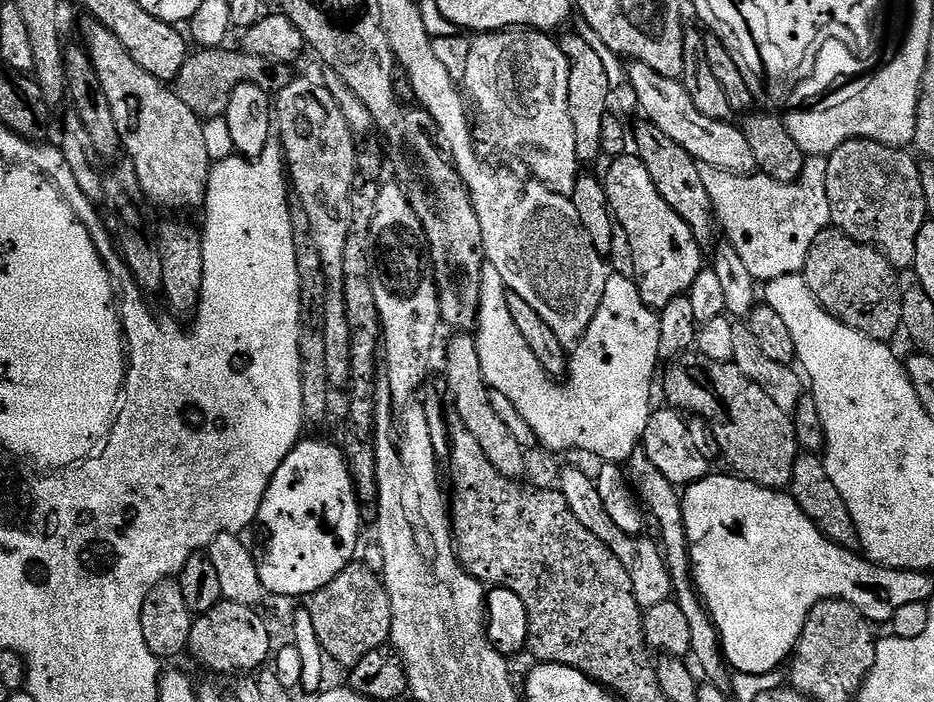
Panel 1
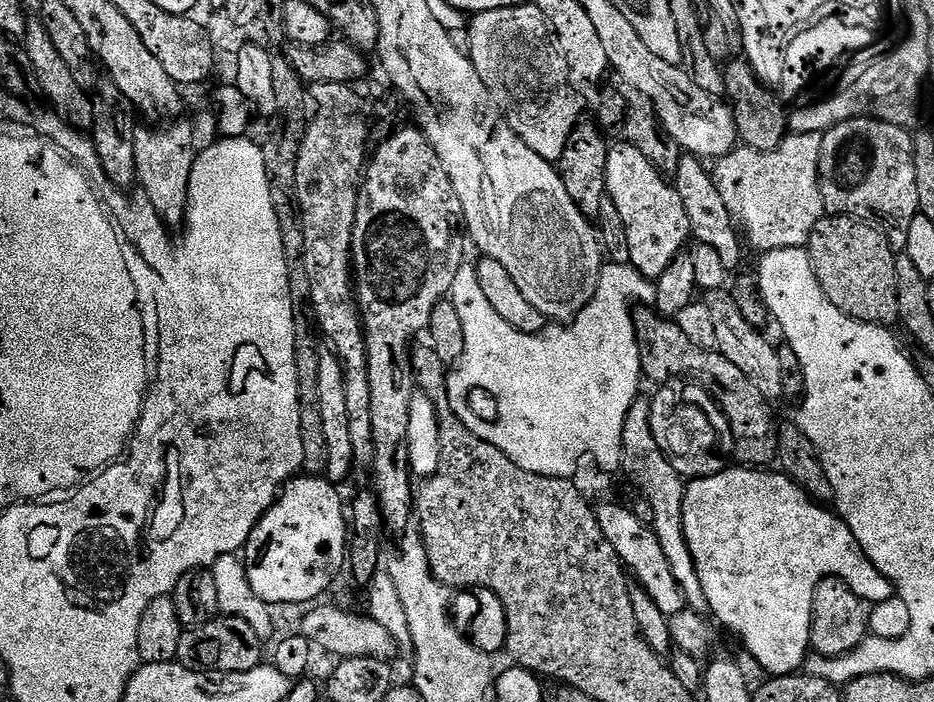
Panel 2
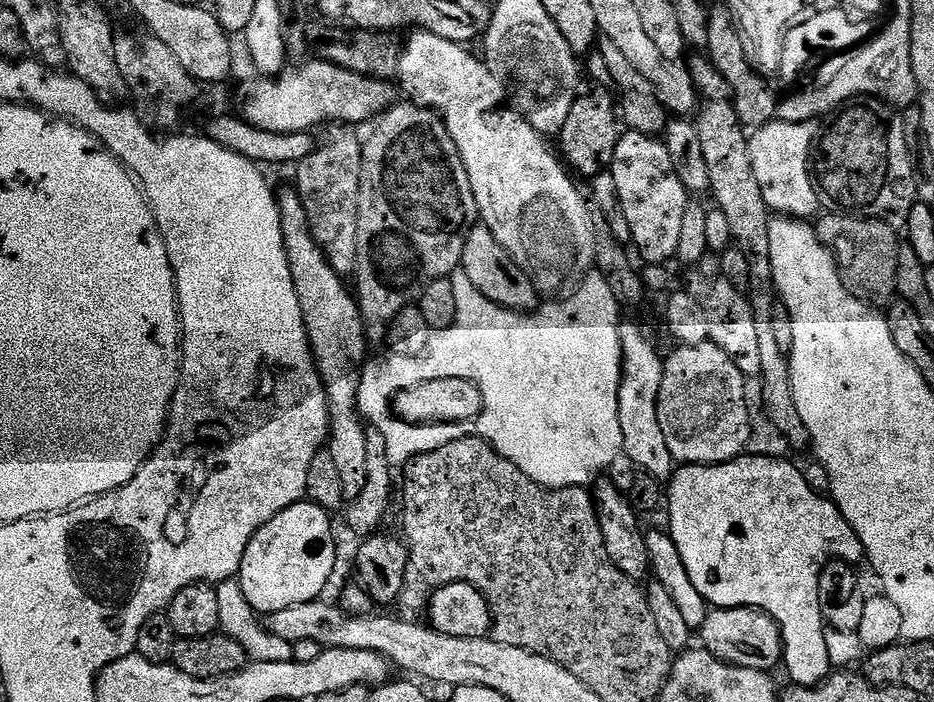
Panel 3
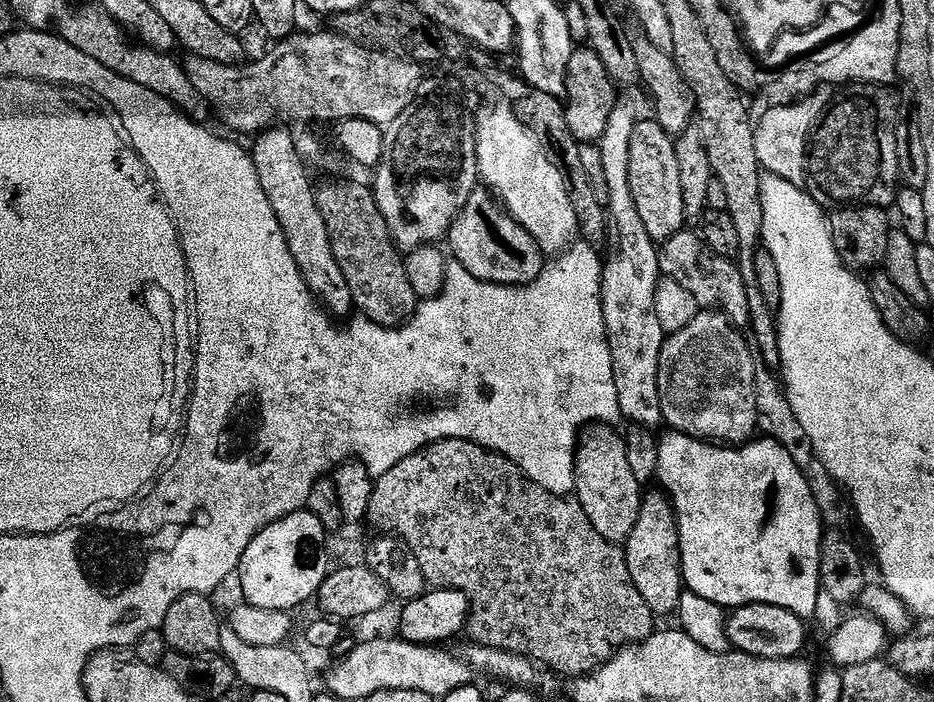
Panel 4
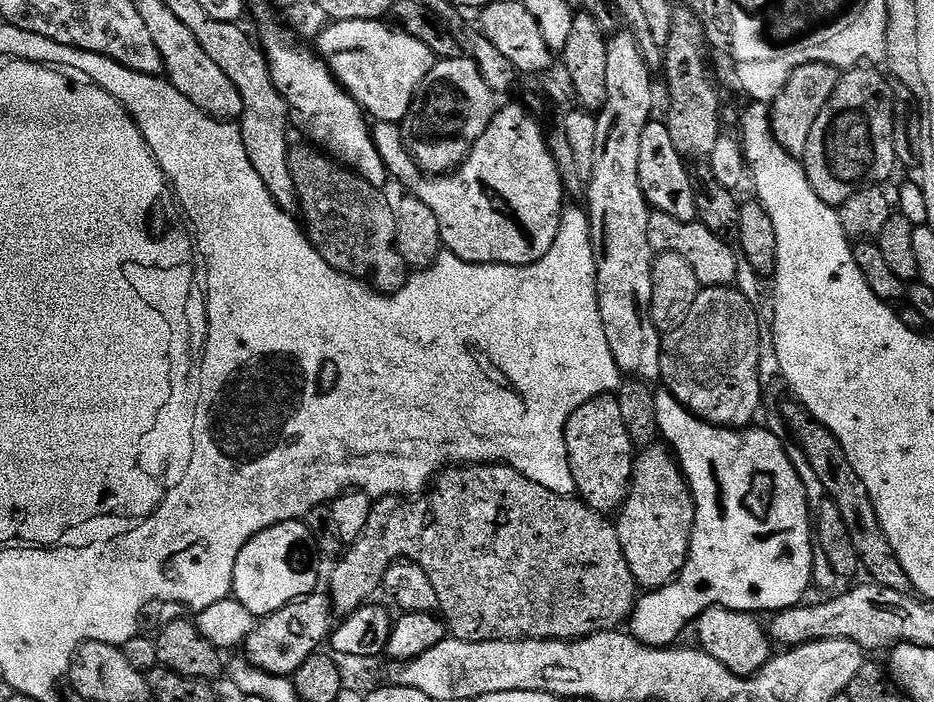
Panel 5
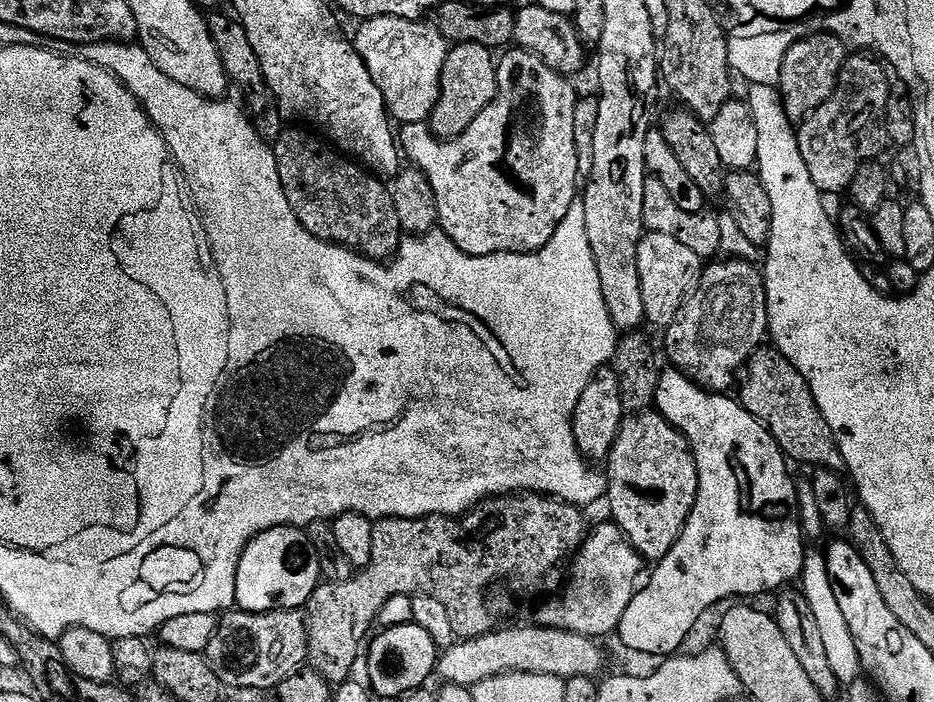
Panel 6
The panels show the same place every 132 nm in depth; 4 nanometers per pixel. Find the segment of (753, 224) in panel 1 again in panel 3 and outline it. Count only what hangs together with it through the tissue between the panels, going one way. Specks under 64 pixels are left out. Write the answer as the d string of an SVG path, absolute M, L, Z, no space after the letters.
M774 119L751 133L748 149L750 162L754 166L754 178L758 178L758 186L762 186L762 198L766 198L766 206L781 217L812 218L820 208L810 171L814 145L818 139L816 126L816 120L786 122Z

